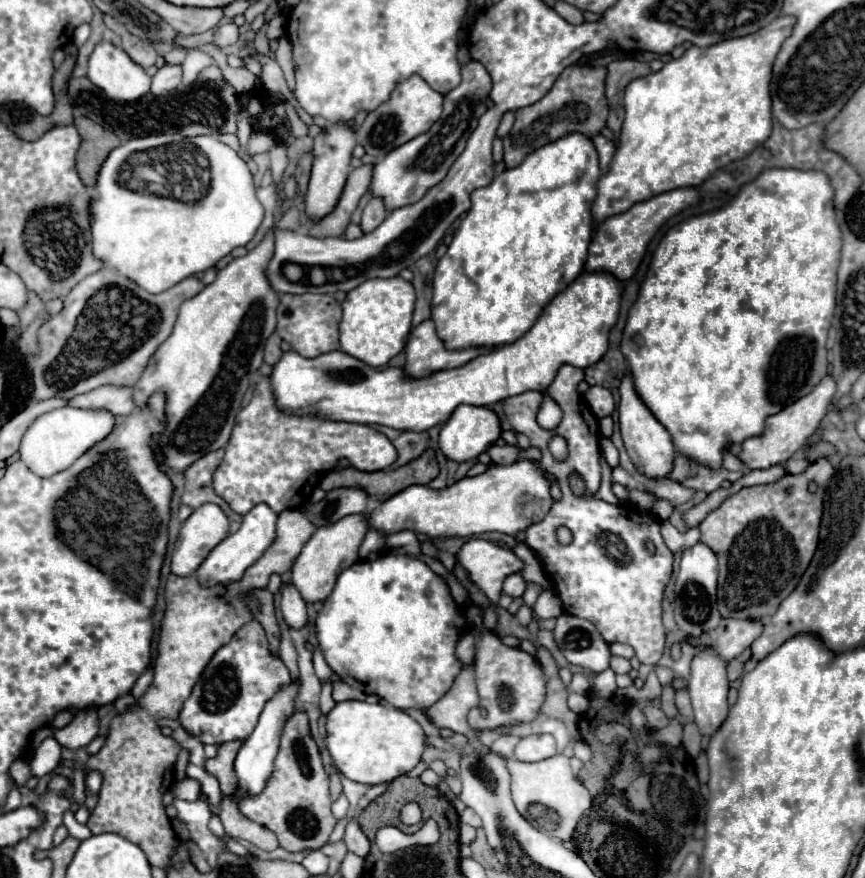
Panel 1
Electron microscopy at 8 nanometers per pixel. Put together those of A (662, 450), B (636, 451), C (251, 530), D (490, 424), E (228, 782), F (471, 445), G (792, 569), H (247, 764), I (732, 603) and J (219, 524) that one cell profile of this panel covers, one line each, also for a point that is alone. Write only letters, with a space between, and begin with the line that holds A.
A B
C
D F
E
G I
H
J

